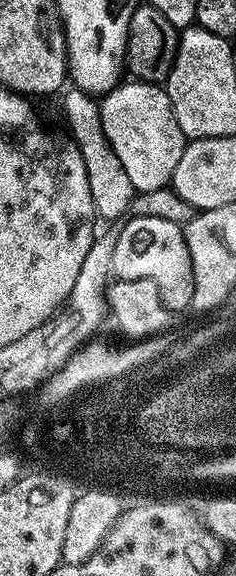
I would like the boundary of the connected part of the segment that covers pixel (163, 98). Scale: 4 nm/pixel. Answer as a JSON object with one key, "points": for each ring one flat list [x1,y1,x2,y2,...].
{"points":[[129,81,115,86,101,99,103,130,120,158,120,164,128,172,135,191,167,189,176,172,176,164,180,164,180,156,186,151,187,136,180,128,170,98,161,85]]}

